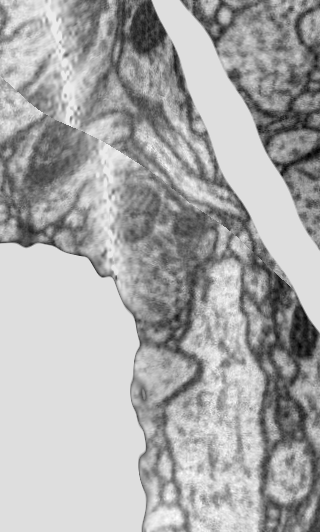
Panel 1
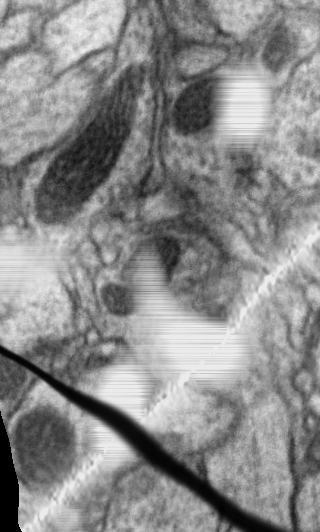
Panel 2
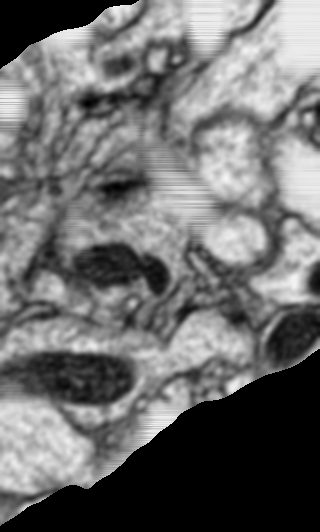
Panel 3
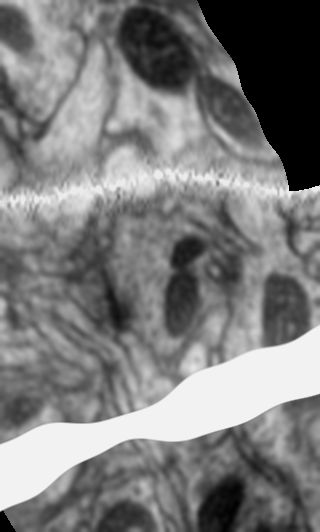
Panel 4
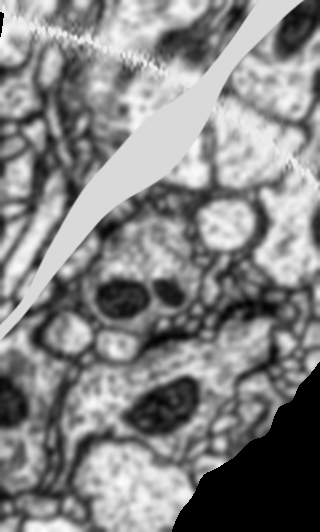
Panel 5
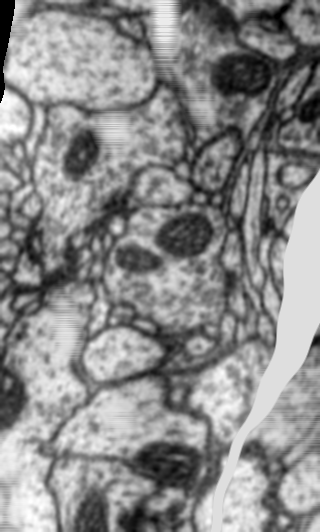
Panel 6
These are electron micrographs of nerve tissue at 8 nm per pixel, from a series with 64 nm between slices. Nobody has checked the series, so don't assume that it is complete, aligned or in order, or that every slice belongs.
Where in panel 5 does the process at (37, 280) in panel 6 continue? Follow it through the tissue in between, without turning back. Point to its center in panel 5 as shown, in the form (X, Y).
(285, 345)

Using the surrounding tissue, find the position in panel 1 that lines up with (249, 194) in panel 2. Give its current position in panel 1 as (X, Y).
(187, 129)

